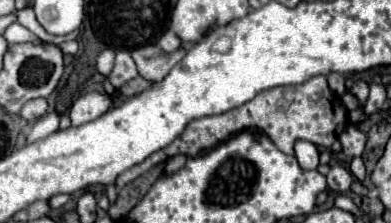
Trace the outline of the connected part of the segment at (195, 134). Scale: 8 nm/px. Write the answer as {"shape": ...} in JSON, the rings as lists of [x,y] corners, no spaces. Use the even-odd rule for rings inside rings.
{"shape":[[[313,76],[299,86],[279,86],[279,88],[265,90],[265,92],[257,94],[251,102],[247,102],[235,110],[229,110],[225,114],[193,120],[173,144],[151,154],[145,162],[123,172],[115,184],[117,184],[117,188],[123,188],[125,184],[133,182],[137,176],[145,174],[151,166],[165,162],[167,158],[171,158],[175,154],[197,156],[203,150],[209,150],[209,148],[217,146],[219,142],[227,140],[231,134],[241,132],[243,128],[257,128],[257,130],[265,132],[279,150],[283,150],[285,154],[293,154],[293,146],[297,140],[309,140],[319,148],[331,148],[331,144],[337,140],[337,136],[343,132],[343,128],[347,124],[349,124],[347,108],[343,106],[341,98],[329,90],[325,76]]]}

